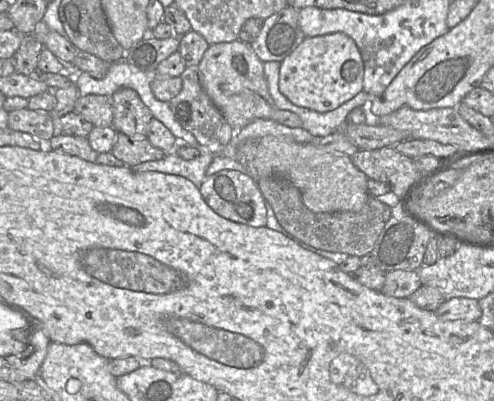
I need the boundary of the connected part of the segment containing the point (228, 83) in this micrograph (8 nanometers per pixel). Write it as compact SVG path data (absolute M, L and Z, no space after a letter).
M237 39L209 45L197 66L197 73L203 90L235 131L257 119L273 120L290 128L302 127L298 115L276 107L269 94L263 67L264 63L250 44Z

